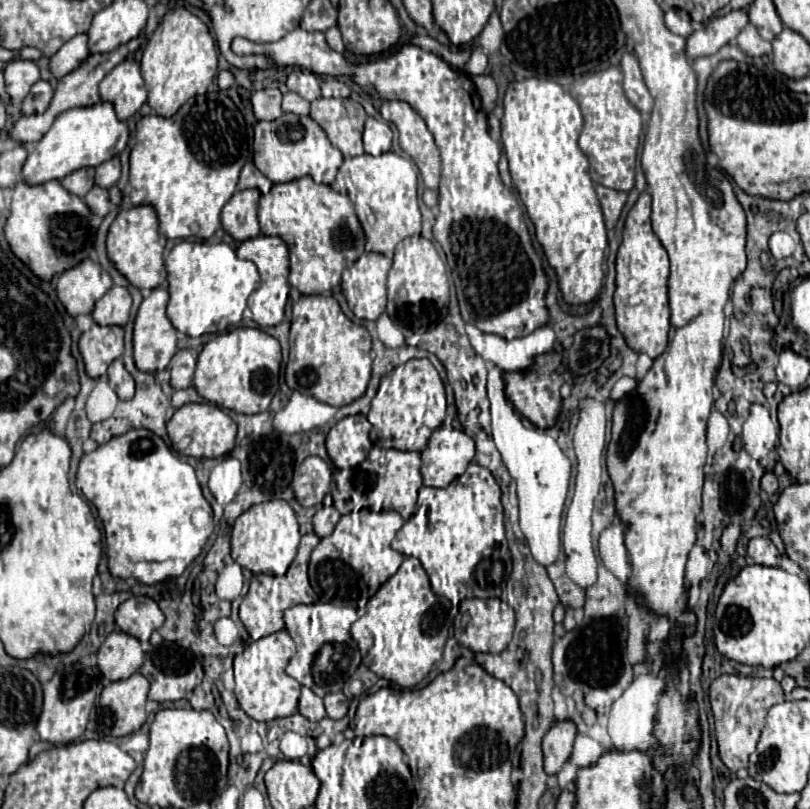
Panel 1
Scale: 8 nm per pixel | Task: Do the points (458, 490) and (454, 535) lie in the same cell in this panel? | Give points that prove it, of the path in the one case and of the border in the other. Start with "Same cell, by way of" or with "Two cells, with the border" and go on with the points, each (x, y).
Same cell, by way of (469, 515)

